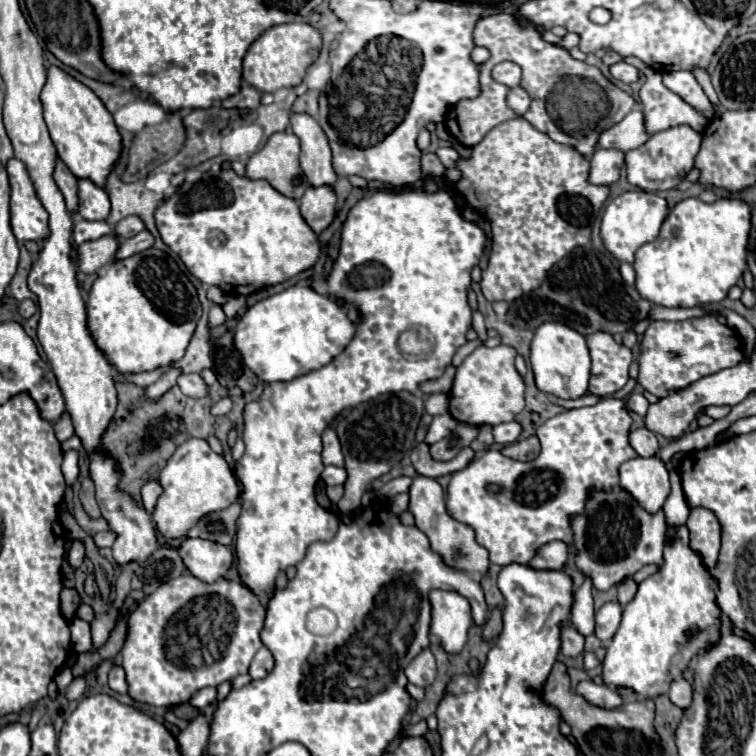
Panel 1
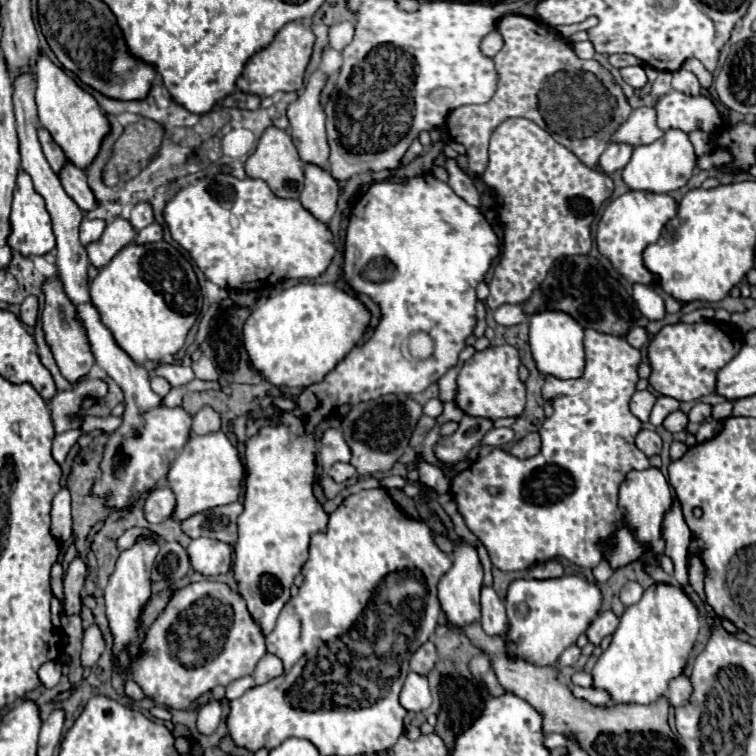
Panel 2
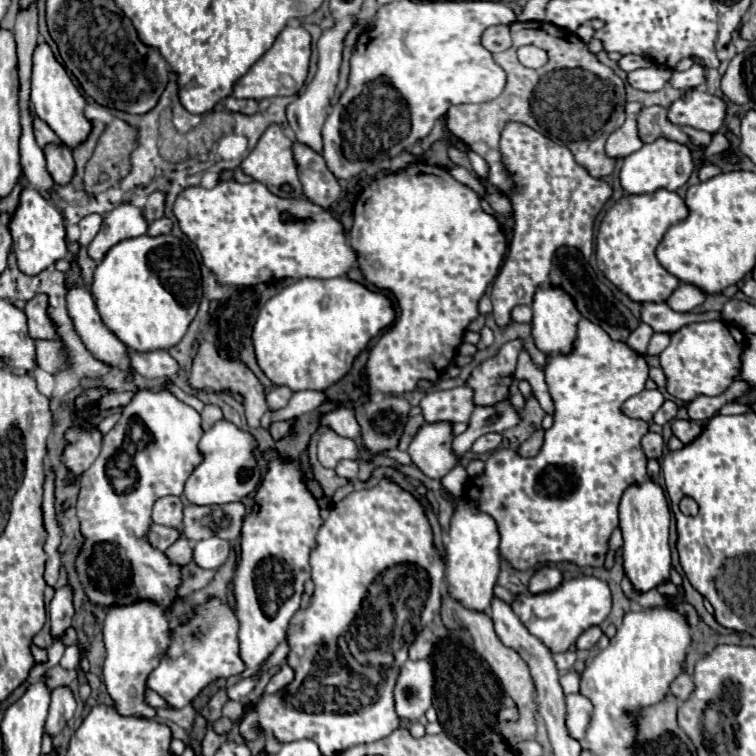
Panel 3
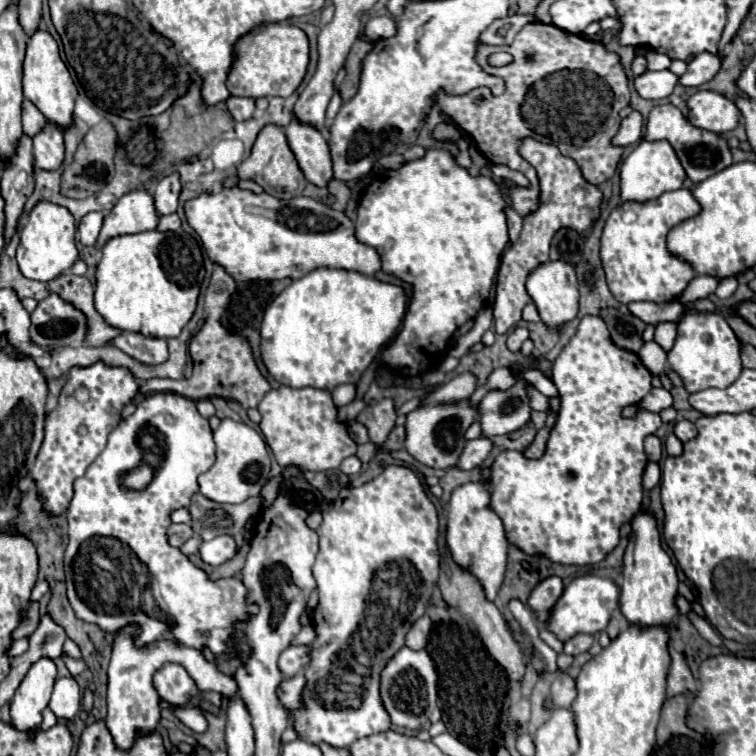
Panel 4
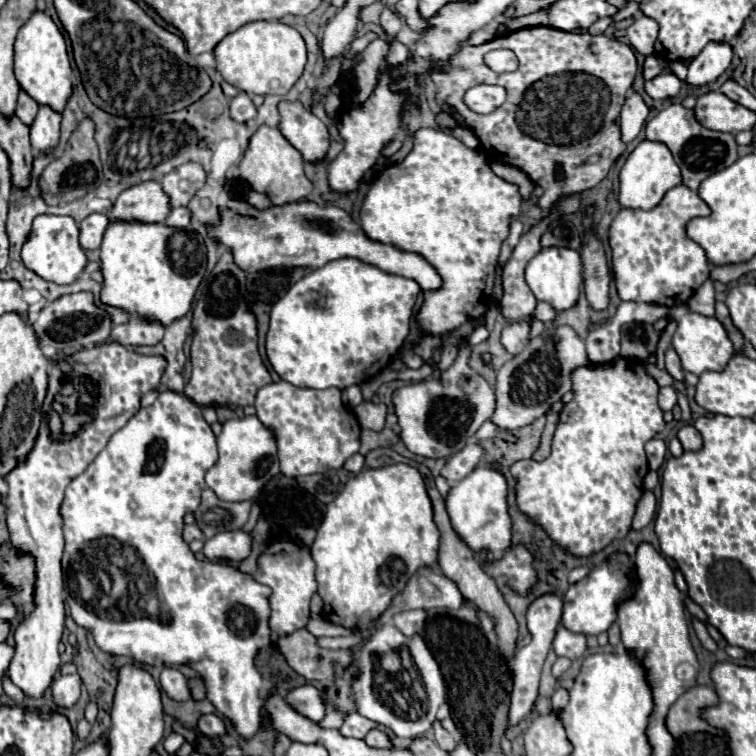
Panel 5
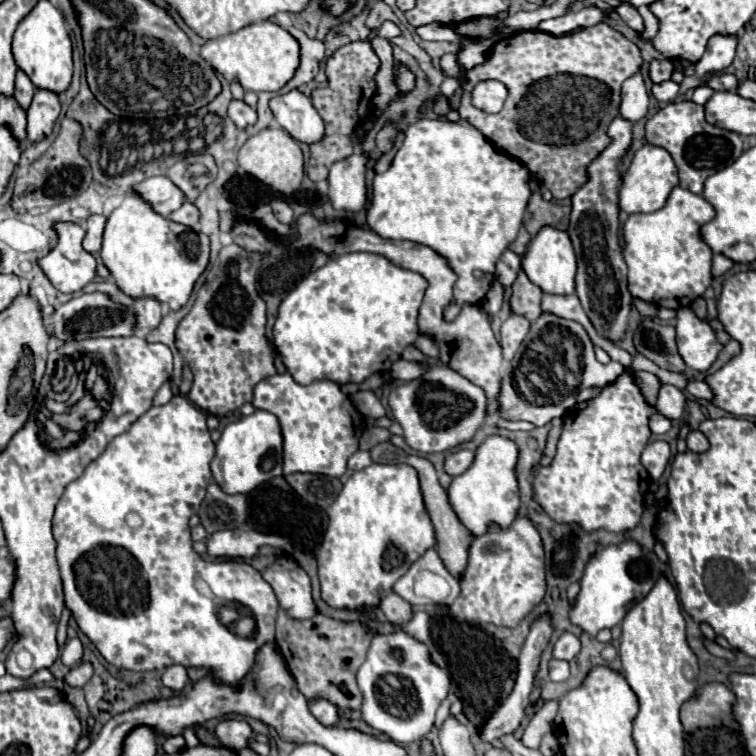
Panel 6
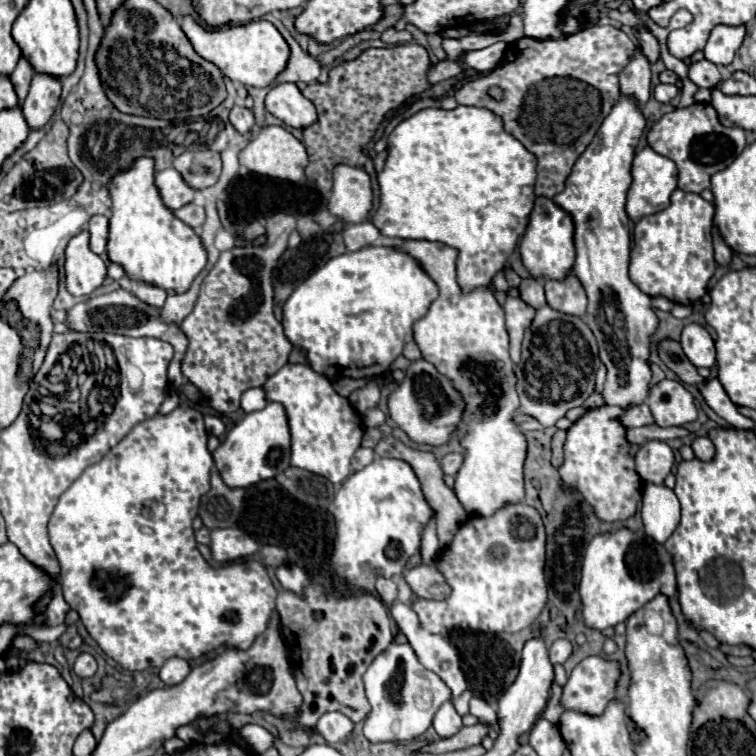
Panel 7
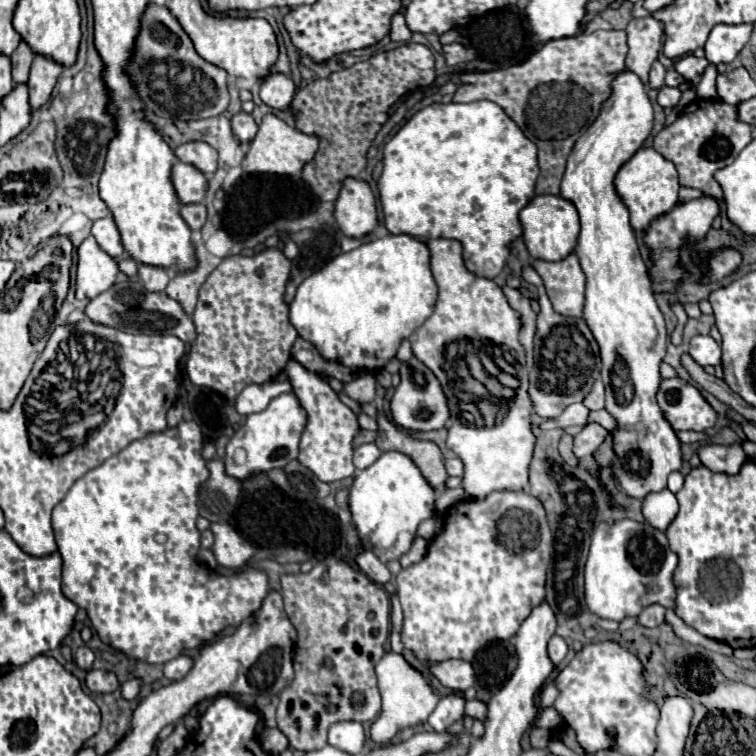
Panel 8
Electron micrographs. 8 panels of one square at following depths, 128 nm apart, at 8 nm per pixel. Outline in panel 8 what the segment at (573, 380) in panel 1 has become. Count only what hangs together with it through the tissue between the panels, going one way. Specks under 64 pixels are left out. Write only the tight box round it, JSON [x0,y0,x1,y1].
[520,194,580,262]

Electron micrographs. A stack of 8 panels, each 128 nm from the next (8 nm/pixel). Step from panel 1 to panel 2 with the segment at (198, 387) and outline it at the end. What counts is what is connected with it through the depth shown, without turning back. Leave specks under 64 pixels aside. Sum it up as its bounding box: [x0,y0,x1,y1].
[148,362,194,388]

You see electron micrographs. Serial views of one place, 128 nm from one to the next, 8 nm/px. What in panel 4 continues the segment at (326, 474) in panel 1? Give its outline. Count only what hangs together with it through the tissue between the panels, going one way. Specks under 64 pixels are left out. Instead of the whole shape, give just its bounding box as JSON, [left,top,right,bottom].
[340,456,360,476]

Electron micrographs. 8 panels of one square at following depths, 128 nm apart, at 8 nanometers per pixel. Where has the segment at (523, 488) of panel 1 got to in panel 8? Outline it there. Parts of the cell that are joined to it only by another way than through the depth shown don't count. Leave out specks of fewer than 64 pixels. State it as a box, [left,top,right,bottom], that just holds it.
[574,424,608,472]

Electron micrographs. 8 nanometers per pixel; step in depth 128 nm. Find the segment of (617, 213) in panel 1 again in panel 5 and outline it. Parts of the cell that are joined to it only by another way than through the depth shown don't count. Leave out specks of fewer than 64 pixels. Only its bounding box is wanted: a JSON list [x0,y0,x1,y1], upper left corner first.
[610,186,712,308]

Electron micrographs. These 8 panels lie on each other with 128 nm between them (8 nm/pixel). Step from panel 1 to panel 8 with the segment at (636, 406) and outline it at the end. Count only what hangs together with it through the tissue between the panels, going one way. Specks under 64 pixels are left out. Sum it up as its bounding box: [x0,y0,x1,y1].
[658,380,716,432]

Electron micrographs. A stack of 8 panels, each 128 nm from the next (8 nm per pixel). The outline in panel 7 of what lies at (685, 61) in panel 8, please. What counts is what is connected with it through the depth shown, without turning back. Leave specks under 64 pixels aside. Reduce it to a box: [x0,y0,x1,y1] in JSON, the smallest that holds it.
[688,58,722,88]

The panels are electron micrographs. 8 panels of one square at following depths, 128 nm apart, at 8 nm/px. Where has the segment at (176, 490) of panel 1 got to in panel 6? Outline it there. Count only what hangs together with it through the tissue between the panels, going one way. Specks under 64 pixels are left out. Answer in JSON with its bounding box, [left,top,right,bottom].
[212,410,282,494]

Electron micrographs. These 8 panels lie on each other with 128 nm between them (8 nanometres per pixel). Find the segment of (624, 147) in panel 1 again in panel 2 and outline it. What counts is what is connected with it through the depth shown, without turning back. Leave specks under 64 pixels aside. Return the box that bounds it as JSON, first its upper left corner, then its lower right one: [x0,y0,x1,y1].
[612,106,664,146]

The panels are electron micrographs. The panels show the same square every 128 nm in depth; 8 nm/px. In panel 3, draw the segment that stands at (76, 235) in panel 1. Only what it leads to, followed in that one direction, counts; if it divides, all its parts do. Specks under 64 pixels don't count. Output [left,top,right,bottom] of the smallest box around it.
[78,214,102,246]

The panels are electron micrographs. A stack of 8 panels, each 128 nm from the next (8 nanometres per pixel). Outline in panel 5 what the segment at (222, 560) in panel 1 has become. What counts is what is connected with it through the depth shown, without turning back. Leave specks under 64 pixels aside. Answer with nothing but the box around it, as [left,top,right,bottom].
[204,530,252,562]

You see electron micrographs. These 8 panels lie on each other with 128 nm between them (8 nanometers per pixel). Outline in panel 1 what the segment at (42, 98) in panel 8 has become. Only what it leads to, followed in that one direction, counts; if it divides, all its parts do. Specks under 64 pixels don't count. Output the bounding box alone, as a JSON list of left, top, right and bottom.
[78,180,110,220]

